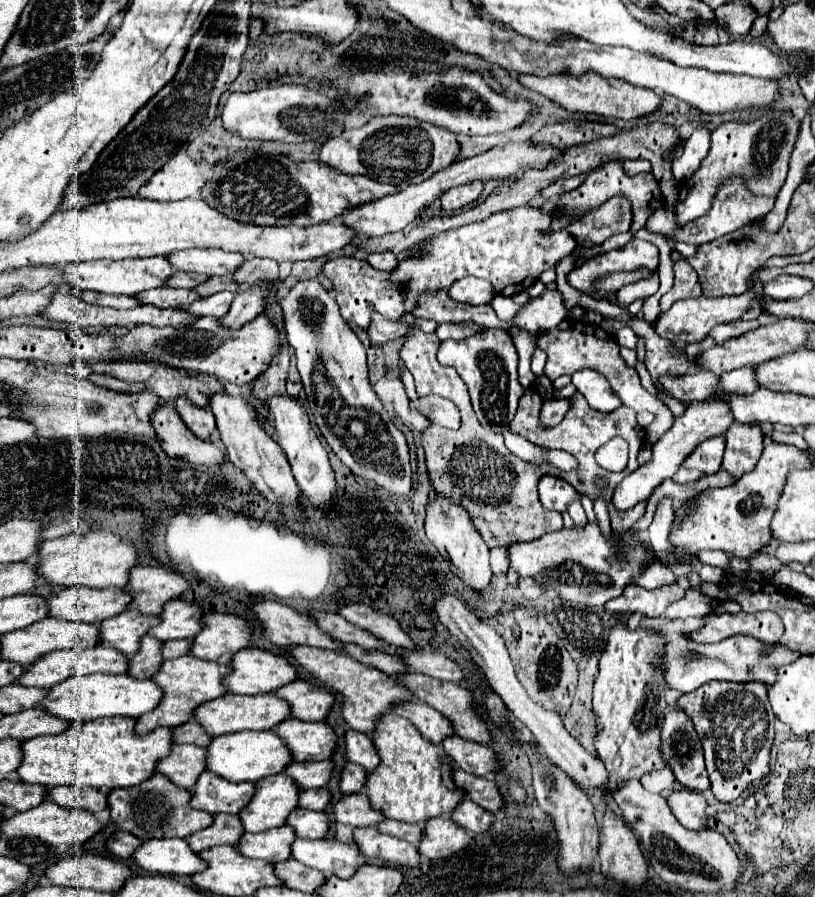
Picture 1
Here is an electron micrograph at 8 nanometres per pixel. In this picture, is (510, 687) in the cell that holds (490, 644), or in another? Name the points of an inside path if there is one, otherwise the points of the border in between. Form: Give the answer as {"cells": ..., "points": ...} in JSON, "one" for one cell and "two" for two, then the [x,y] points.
{"cells":"one","points":[[502,665]]}

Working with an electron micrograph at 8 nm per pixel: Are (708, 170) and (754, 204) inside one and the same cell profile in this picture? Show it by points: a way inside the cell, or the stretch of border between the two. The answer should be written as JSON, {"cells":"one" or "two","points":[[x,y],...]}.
{"cells":"two","points":[[711,207],[715,193],[718,191],[718,186],[726,178],[730,178],[730,176],[744,177],[748,190],[757,195],[776,196]]}

